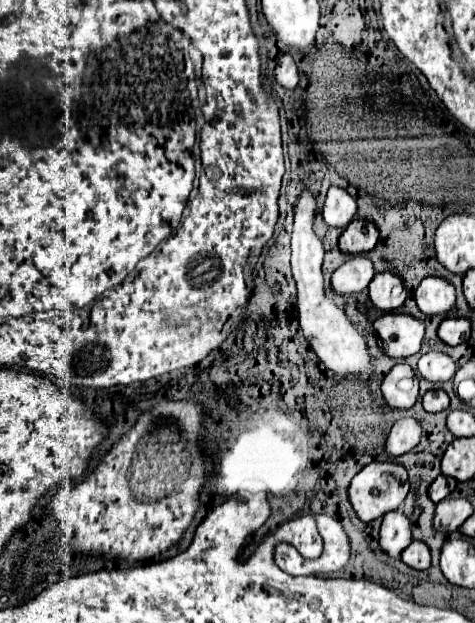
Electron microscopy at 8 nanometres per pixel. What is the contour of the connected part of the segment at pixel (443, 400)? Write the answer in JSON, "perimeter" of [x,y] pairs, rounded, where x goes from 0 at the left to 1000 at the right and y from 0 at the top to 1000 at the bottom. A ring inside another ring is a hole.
{"perimeter":[[[931,624],[901,628],[901,631],[888,637],[888,653],[893,653],[901,663],[939,660],[943,650],[947,650],[947,640],[943,640],[943,634],[939,634]]]}

